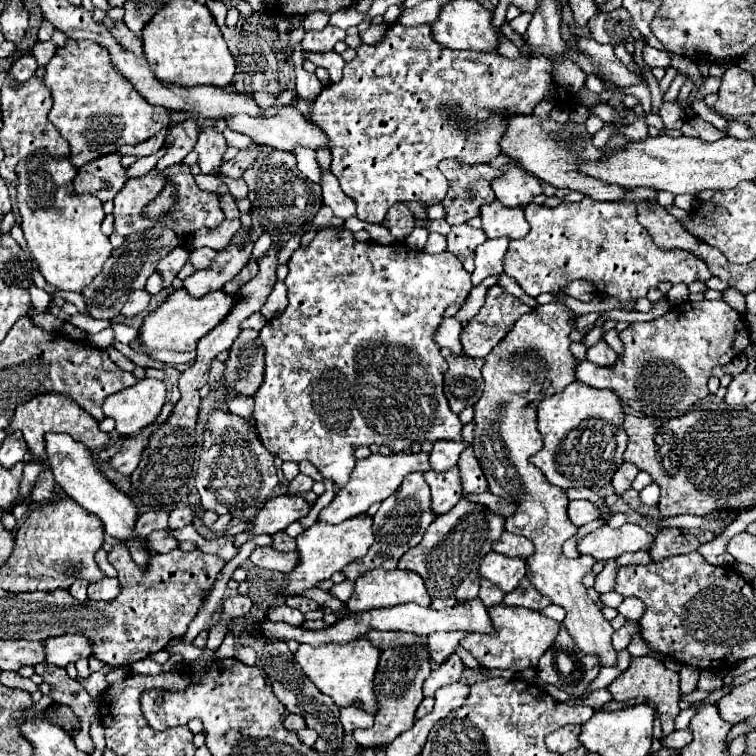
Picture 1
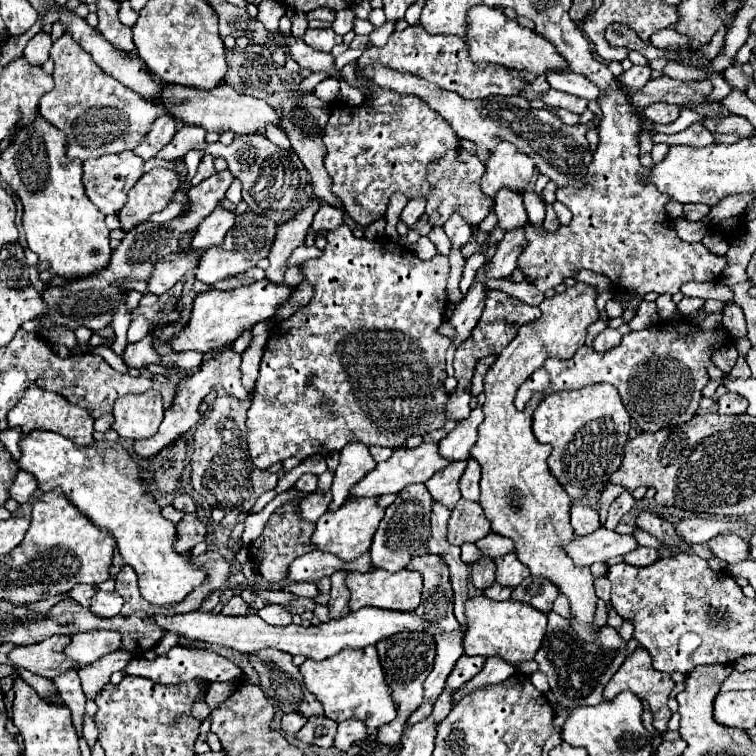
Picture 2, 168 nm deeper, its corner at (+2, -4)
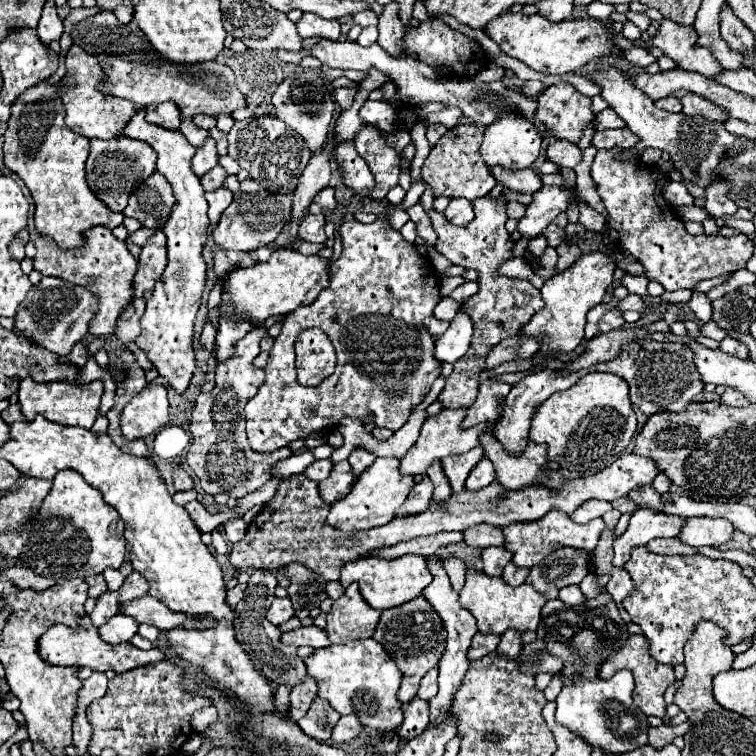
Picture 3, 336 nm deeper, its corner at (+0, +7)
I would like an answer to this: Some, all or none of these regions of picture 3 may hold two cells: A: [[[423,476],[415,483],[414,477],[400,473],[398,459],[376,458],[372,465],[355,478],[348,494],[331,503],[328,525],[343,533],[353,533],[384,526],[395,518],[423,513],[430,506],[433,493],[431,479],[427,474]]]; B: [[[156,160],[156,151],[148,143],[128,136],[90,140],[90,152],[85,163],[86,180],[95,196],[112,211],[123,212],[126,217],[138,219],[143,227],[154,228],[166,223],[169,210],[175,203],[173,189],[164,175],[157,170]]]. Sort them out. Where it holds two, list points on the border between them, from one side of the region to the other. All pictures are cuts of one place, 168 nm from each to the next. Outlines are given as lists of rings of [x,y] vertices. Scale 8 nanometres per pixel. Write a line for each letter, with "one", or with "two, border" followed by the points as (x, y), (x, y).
A: two, border (415, 483), (395, 511), (395, 517)
B: two, border (156, 170), (128, 197), (122, 209), (123, 211)

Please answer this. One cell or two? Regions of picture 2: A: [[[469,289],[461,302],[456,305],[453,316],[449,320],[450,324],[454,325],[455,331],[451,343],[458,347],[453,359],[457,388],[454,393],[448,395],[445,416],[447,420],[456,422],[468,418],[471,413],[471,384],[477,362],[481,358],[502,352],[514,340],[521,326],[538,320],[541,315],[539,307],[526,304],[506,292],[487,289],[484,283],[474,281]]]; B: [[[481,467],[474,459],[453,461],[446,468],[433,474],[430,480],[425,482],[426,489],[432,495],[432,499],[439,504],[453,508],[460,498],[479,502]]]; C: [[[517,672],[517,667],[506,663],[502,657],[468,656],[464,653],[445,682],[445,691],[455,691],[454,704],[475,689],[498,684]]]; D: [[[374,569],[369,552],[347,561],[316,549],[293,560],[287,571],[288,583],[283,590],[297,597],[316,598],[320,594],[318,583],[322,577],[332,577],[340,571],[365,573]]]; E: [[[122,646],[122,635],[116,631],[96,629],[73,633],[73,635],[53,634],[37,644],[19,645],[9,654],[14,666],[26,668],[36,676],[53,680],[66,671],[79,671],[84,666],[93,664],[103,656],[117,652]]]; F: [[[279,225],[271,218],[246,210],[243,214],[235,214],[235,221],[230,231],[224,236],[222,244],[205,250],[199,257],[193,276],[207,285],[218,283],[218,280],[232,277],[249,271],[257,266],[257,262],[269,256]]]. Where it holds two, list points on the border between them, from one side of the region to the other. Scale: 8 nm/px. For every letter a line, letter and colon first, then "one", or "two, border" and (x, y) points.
A: two, border (487, 289), (485, 291), (484, 307), (479, 320), (471, 334), (458, 347)
B: two, border (467, 460), (465, 470), (457, 482), (461, 497)
C: two, border (487, 659), (475, 675), (461, 687), (454, 690)
D: two, border (288, 582), (312, 581), (317, 584)
E: two, border (72, 635), (64, 652), (83, 666)
F: one

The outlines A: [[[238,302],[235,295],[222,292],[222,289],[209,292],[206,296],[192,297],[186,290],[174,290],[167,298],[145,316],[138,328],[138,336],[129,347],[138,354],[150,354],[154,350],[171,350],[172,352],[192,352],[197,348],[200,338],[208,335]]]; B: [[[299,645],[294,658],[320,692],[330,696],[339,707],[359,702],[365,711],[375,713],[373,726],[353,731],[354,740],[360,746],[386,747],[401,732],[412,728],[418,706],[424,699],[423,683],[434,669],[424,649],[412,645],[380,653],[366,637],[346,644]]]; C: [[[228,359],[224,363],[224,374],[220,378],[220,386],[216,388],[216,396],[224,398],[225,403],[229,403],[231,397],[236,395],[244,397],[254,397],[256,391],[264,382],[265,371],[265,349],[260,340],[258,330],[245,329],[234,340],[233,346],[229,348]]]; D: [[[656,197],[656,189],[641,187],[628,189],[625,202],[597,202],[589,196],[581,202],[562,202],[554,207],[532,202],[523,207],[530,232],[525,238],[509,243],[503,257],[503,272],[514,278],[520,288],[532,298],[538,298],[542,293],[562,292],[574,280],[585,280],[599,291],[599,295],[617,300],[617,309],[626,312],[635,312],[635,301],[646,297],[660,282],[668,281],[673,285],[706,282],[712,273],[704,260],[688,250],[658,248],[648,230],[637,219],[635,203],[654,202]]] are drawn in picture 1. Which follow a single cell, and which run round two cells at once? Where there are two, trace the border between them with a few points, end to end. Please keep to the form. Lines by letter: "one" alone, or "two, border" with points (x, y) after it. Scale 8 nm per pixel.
A: one
B: two, border (381, 653), (375, 669), (374, 687), (372, 689), (378, 705), (375, 713)
C: one
D: one

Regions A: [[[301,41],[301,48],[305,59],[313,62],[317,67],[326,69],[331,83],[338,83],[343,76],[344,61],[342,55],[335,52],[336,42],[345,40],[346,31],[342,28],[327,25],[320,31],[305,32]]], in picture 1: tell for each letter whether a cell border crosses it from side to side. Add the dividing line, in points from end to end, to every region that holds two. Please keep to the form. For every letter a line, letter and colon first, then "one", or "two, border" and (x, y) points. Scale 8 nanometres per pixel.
A: two, border (333, 49), (319, 52), (305, 53)

